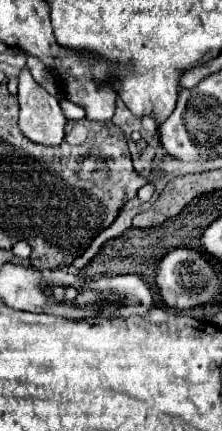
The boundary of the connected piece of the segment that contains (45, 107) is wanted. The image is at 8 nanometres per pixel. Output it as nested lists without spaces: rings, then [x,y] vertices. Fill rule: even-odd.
[[[26,68],[18,74],[18,102],[18,128],[30,142],[42,146],[56,146],[62,142],[66,118],[58,100],[50,96]]]

